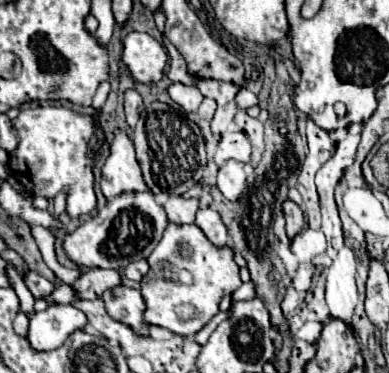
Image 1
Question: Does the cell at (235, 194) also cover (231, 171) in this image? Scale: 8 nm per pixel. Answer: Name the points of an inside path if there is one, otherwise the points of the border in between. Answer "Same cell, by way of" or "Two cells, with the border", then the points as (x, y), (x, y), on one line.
Same cell, by way of (236, 188)

